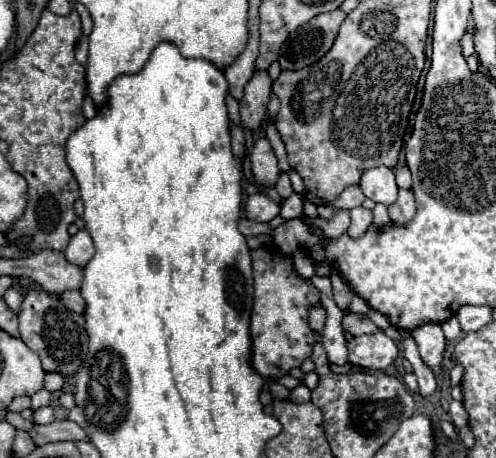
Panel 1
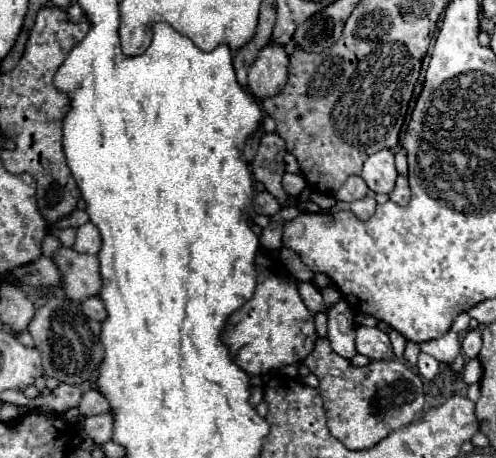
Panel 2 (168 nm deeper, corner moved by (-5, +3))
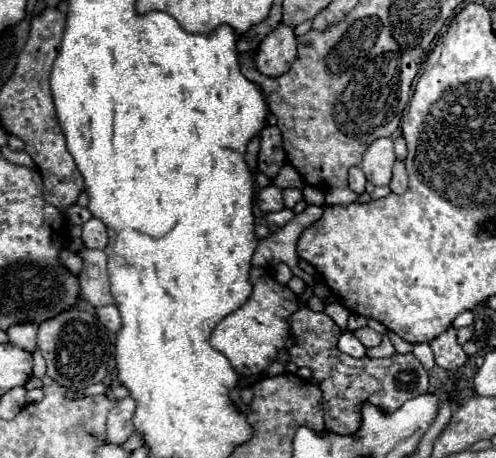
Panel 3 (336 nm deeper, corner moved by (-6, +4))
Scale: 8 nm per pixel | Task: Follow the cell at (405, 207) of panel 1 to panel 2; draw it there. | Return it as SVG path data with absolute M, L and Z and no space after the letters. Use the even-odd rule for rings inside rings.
M398 175L396 187L390 193L390 199L394 203L398 203L398 205L408 205L408 201L410 201L410 187L408 187L408 179L404 175Z

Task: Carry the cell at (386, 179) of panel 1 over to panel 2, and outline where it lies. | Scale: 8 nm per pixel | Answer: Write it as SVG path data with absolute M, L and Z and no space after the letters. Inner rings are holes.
M382 149L364 161L362 179L374 193L390 193L396 187L398 171L394 167L394 153Z

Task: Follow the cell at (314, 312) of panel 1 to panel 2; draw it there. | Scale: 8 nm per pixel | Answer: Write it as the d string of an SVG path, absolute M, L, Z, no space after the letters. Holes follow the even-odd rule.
M300 283L298 291L300 291L300 297L302 297L304 305L310 309L310 313L314 313L314 315L316 313L326 313L326 305L322 301L322 295L312 283Z

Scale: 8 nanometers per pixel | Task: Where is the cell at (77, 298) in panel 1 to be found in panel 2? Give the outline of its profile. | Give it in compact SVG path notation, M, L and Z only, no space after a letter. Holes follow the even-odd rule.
M88 297L84 303L82 303L82 311L90 317L90 319L96 319L96 321L104 321L106 319L106 309L100 301L100 297Z

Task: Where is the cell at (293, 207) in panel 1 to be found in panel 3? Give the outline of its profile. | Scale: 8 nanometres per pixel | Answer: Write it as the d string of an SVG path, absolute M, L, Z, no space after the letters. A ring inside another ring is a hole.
M285 208L285 210L279 210L279 212L271 212L271 214L267 214L267 216L265 216L265 222L267 222L267 226L275 232L275 230L283 228L291 218L293 218L293 212Z

